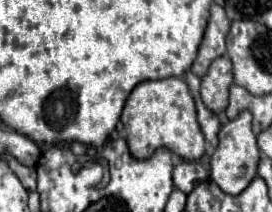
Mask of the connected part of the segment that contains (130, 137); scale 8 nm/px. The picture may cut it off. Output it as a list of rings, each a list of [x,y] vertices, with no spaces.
[[[181,77],[139,83],[125,103],[121,123],[125,125],[127,145],[135,159],[149,159],[159,147],[167,147],[187,161],[195,161],[205,153],[205,137],[197,121],[195,101]]]

